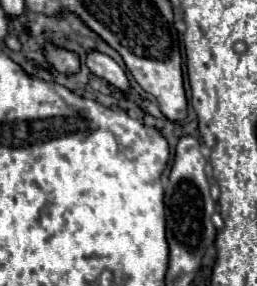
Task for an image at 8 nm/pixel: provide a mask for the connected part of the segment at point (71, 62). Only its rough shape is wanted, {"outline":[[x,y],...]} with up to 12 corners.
{"outline":[[47,46],[45,56],[55,70],[79,72],[73,52]]}

